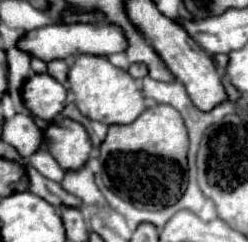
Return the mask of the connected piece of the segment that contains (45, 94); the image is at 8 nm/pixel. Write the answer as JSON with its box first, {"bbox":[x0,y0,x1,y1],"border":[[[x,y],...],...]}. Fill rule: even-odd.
{"bbox":[23,74,67,122],"border":[[[33,74],[23,86],[23,102],[31,114],[51,122],[67,102],[67,90],[49,74]]]}

